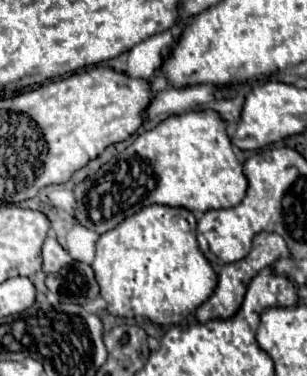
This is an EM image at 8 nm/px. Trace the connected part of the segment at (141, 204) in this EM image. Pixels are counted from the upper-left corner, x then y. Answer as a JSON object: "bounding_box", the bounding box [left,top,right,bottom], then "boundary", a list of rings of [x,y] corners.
{"bounding_box":[74,111,246,235],"boundary":[[[188,111],[182,115],[168,117],[158,127],[140,133],[122,153],[120,159],[104,163],[98,171],[86,177],[86,181],[74,187],[78,199],[76,219],[98,235],[114,229],[126,217],[138,213],[150,205],[182,207],[192,213],[206,213],[212,209],[230,209],[236,207],[246,195],[246,177],[242,173],[242,163],[232,151],[232,143],[224,133],[224,121],[216,111]]]}

